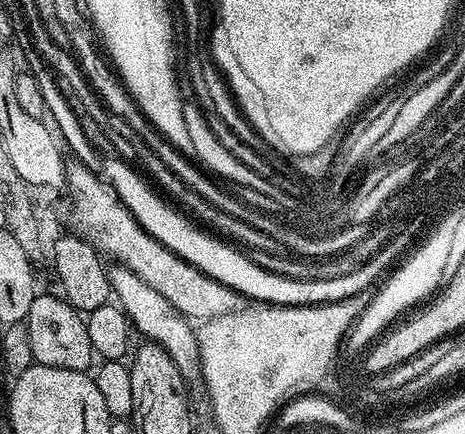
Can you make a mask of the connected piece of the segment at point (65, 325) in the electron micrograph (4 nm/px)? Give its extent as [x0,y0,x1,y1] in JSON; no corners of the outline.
[25,293,93,371]

